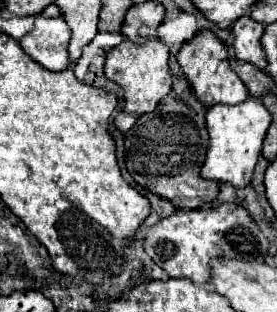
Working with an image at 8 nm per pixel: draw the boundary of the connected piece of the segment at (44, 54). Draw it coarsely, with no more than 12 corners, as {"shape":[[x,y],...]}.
{"shape":[[40,18],[20,40],[22,50],[50,72],[70,66],[70,26]]}

